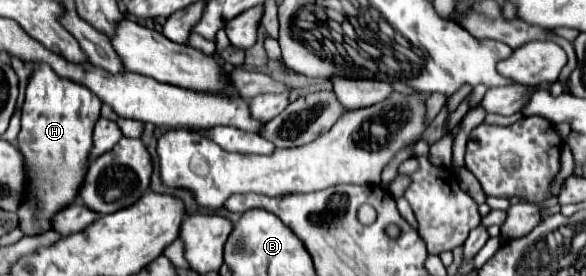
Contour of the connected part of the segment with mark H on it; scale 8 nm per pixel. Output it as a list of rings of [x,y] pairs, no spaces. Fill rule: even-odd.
[[[36,64],[36,68],[32,70],[26,86],[26,100],[22,106],[22,130],[16,140],[18,150],[26,154],[24,158],[30,176],[30,190],[24,198],[24,204],[18,210],[24,234],[40,234],[44,230],[50,230],[50,218],[58,212],[58,208],[64,208],[76,200],[78,188],[86,174],[86,162],[88,162],[86,158],[90,156],[92,148],[92,128],[100,118],[100,106],[102,102],[96,94],[90,94],[90,90],[86,90],[86,86],[78,82],[58,76],[48,64]]]

